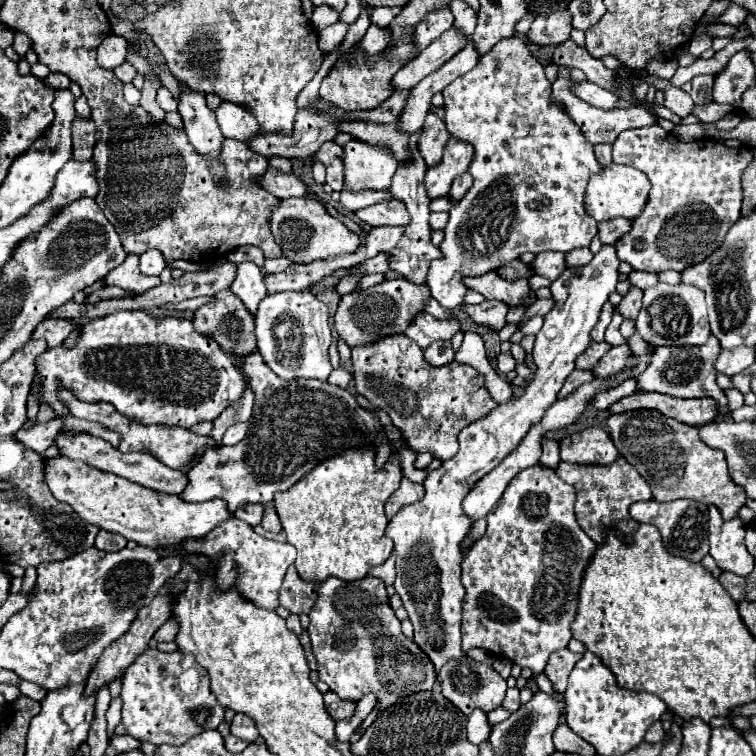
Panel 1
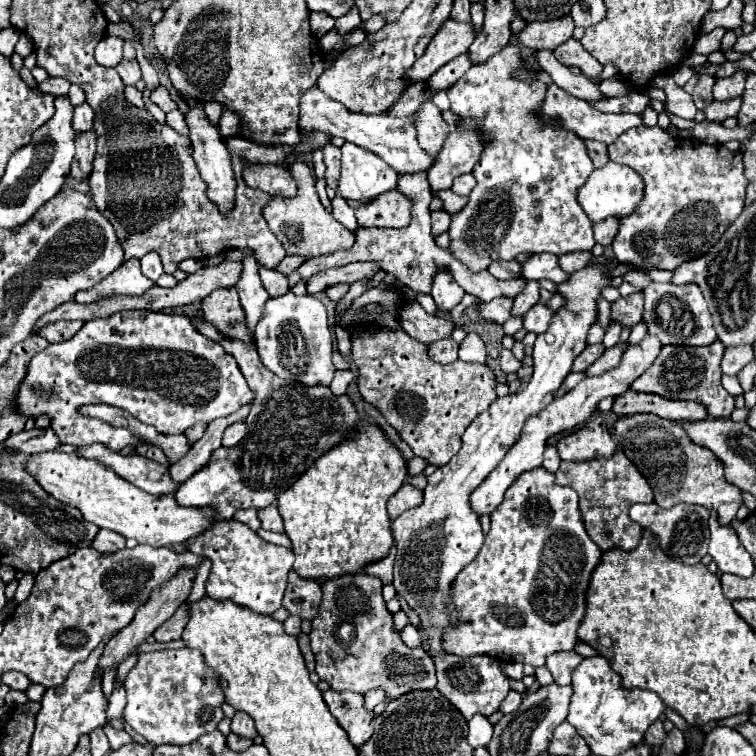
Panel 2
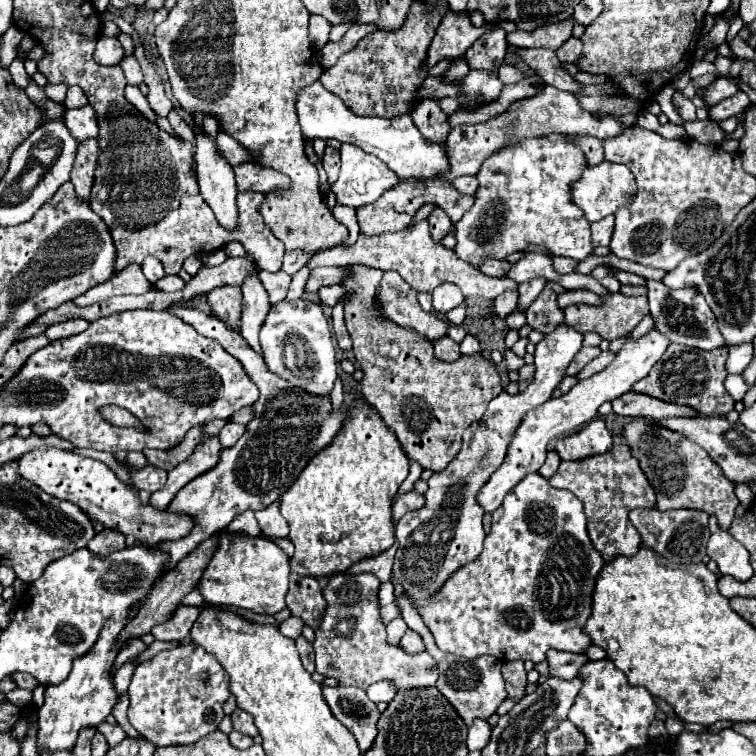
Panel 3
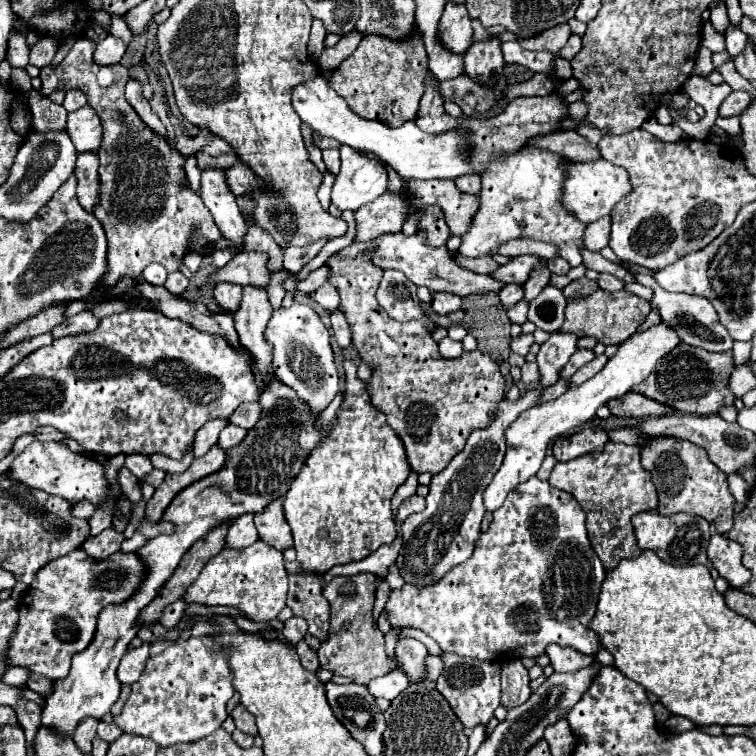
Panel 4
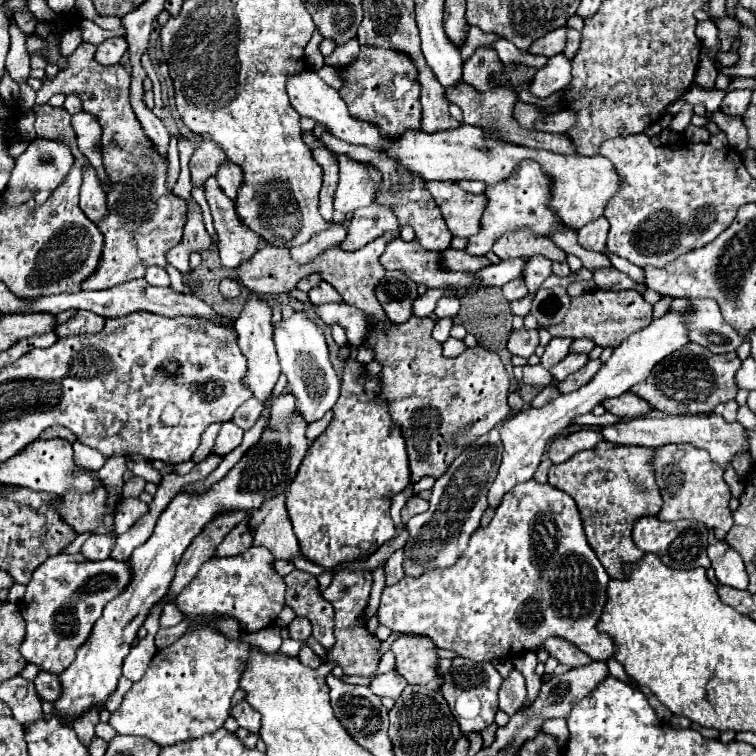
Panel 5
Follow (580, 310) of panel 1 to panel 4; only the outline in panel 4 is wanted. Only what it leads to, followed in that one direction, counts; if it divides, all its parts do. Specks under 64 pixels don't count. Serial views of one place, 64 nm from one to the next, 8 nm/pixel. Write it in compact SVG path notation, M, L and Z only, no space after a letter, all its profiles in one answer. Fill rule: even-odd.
M554 332L548 342L542 344L538 352L538 368L540 368L540 384L552 386L560 376L560 368L570 360L570 356L576 352L578 338L574 334L558 334ZM542 388L530 390L522 394L518 402L502 400L498 404L498 414L494 422L486 430L474 430L460 454L440 472L432 478L430 494L426 496L426 510L420 514L412 514L402 524L402 538L404 546L398 554L398 568L406 582L428 586L434 580L442 578L448 570L452 570L456 564L466 562L474 552L474 542L480 536L480 522L486 512L486 506L482 502L482 494L486 486L492 482L494 474L498 472L504 452L506 452L506 440L504 430L528 408L536 406L542 396Z

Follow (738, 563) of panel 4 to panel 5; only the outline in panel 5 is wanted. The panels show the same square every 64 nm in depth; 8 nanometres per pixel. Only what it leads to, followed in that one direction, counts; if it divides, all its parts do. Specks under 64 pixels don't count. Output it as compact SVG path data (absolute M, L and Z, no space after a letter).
M712 536L712 540L708 540L708 558L720 584L736 590L748 588L748 574L744 570L744 562L738 552L732 550L726 542Z

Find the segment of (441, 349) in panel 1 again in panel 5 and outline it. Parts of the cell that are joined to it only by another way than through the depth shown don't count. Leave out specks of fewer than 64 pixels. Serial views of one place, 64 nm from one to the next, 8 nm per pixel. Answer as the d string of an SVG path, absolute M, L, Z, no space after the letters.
M448 338L444 344L442 344L442 353L448 358L454 358L454 356L460 356L462 352L466 350L466 344L464 340L456 340L456 338Z

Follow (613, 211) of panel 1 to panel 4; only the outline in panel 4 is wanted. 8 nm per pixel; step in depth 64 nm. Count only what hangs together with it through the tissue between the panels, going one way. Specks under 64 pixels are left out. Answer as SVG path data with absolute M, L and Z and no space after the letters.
M604 158L592 162L564 160L564 166L566 166L566 180L564 180L562 202L568 208L568 212L572 212L572 216L576 216L576 220L580 220L582 224L596 222L598 218L610 214L614 204L630 194L628 172Z

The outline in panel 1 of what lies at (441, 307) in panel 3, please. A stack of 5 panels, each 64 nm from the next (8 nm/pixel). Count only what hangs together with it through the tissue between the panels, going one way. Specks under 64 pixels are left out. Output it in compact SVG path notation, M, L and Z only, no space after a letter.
M512 36L500 40L492 52L482 56L470 72L446 86L442 94L448 132L474 146L474 160L468 170L474 176L474 186L452 206L450 220L444 230L446 238L440 246L444 258L434 260L428 270L428 288L432 298L436 298L442 308L452 310L462 304L462 298L468 292L462 284L462 276L486 274L516 260L524 252L540 254L544 250L554 250L566 254L574 248L590 246L596 236L598 222L588 216L584 208L584 190L588 178L602 172L602 166L580 128L558 104L550 100L550 82L544 76L542 64L532 58L524 38Z

